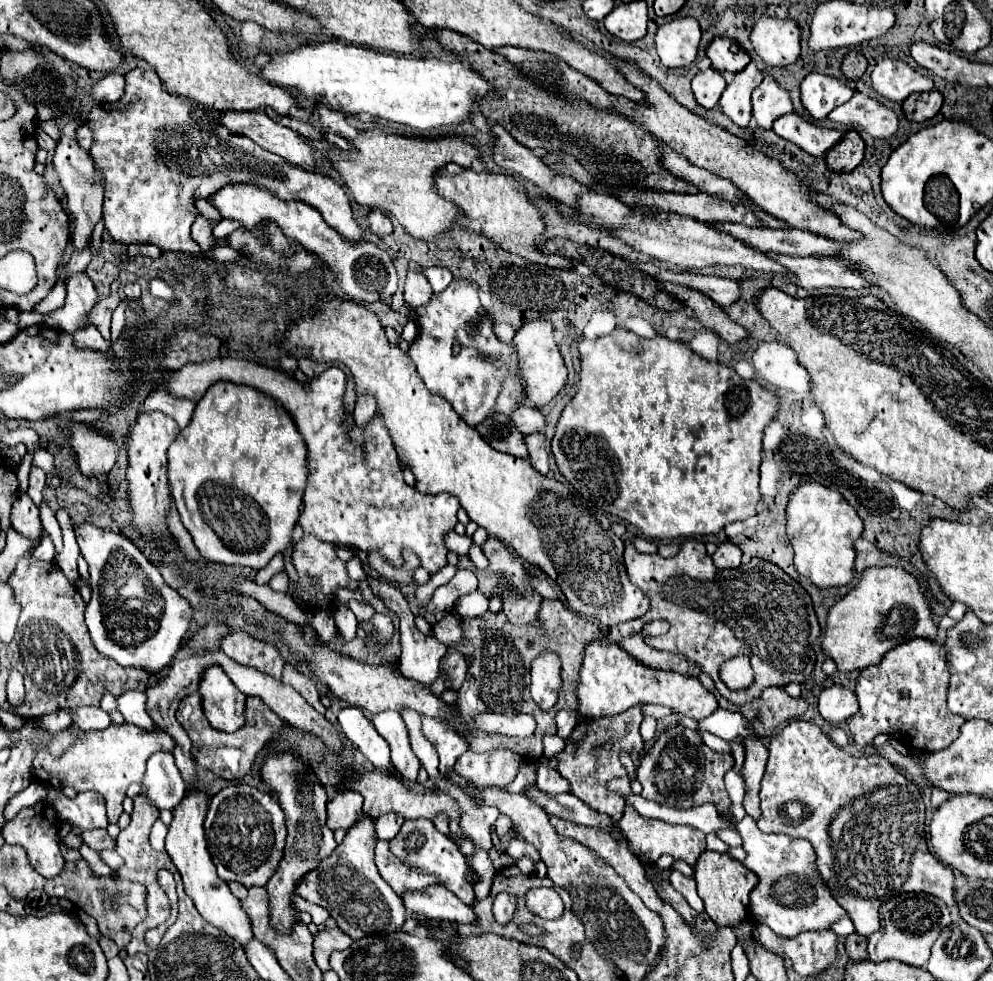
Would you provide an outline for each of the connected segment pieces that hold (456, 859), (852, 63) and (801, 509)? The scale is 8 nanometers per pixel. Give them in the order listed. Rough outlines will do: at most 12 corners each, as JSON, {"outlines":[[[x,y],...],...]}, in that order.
{"outlines":[[[406,820],[390,850],[474,902],[470,864],[430,820]],[[848,52],[842,72],[850,80],[858,80],[866,72],[862,52]],[[822,484],[788,502],[796,570],[818,588],[854,578],[864,524]]]}

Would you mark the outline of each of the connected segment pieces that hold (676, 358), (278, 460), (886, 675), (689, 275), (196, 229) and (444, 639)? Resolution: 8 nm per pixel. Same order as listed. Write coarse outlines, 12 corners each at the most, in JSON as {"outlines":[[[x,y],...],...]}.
{"outlines":[[[582,340],[552,454],[648,538],[756,514],[780,398],[684,342]],[[216,382],[168,448],[202,558],[286,554],[308,484],[290,412]],[[930,640],[858,676],[860,746],[888,734],[936,752],[966,722],[946,706],[946,652]],[[672,272],[672,282],[700,290],[724,308],[742,294],[738,280]],[[198,214],[192,240],[204,250],[216,246],[214,222]],[[446,614],[432,626],[434,636],[446,646],[462,638],[458,614]]]}

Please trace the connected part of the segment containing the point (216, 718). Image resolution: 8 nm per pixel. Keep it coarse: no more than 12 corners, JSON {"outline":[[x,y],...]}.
{"outline":[[222,668],[200,684],[212,728],[236,732],[246,722],[246,696]]}

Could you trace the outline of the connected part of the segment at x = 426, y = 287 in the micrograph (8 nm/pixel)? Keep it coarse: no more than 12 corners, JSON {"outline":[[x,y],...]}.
{"outline":[[410,270],[404,284],[404,302],[424,306],[432,286],[422,270]]}

